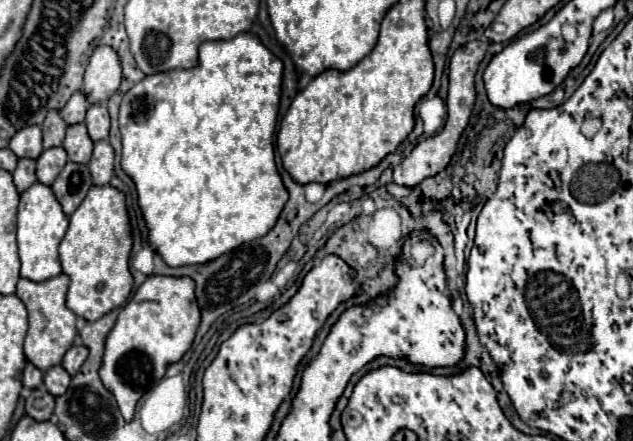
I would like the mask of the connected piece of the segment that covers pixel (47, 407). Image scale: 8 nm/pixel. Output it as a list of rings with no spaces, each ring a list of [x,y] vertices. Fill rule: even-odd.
[[[34,388],[32,394],[26,398],[26,414],[34,420],[48,420],[54,410],[54,396],[44,392],[44,388]]]

